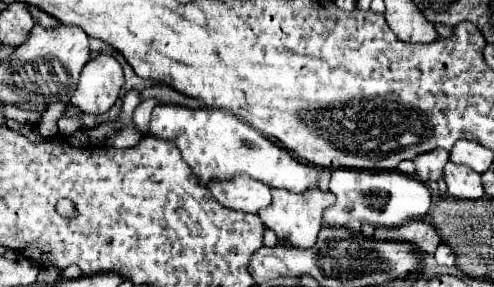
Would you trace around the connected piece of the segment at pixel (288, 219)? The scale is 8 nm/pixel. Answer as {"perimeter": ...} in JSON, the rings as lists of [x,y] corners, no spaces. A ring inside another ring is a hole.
{"perimeter":[[[275,188],[273,192],[273,202],[267,210],[261,210],[259,216],[263,220],[263,224],[267,228],[271,228],[279,240],[285,240],[291,246],[299,246],[299,248],[311,248],[317,240],[317,234],[321,230],[323,224],[323,212],[335,204],[335,196],[331,192],[321,192],[319,188],[311,188],[305,190],[303,194],[295,194],[289,190],[281,190]]]}

